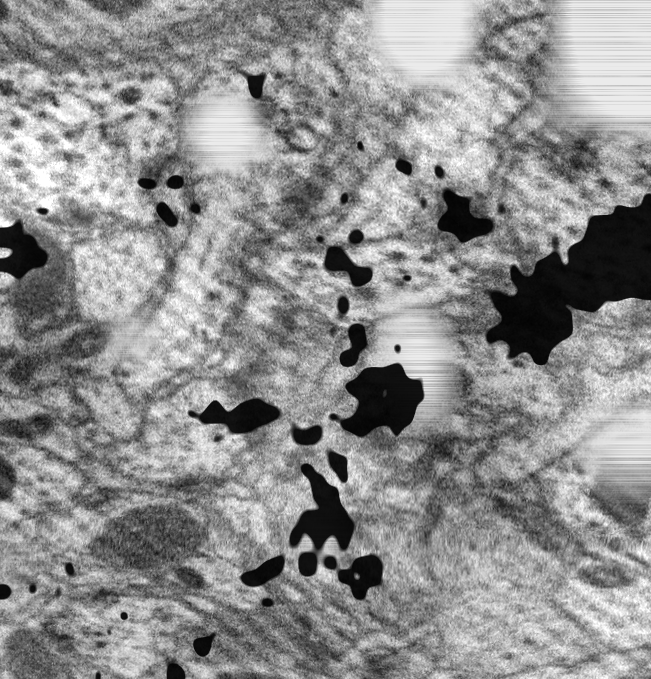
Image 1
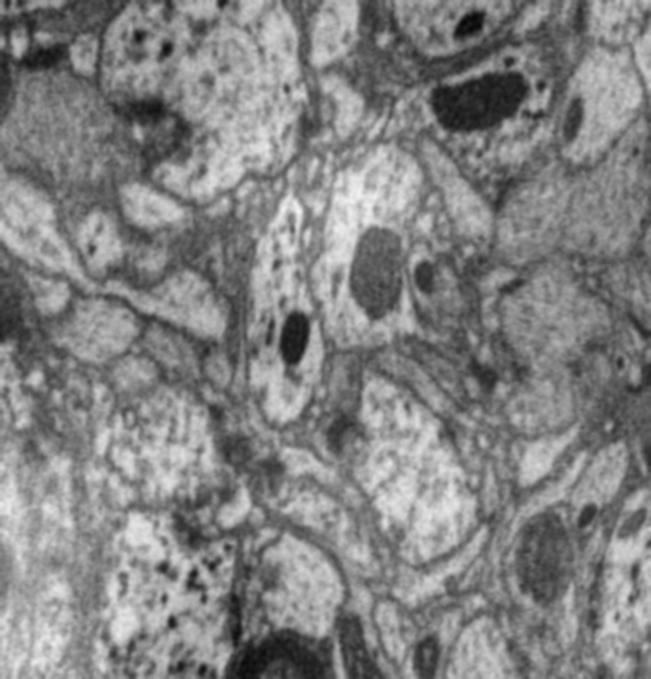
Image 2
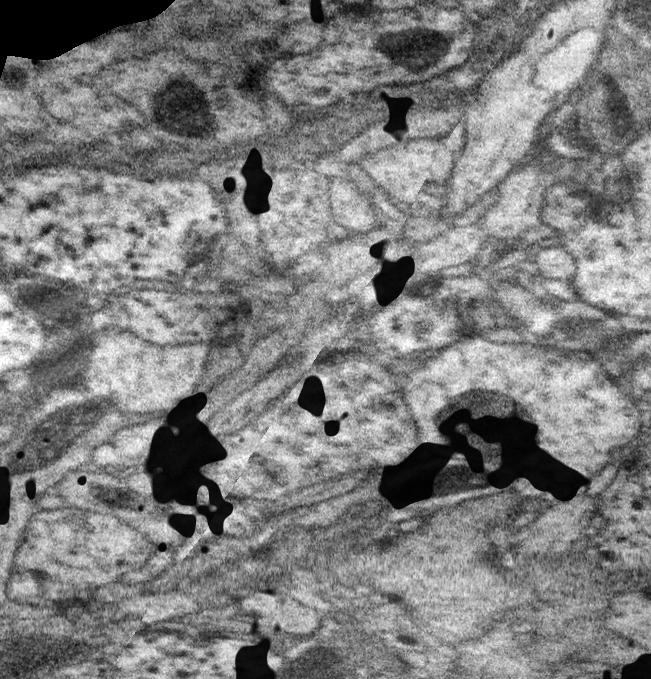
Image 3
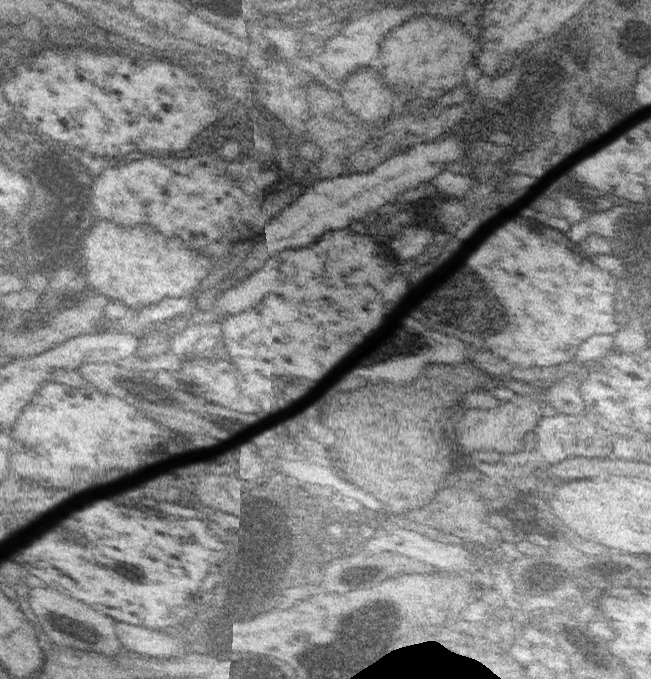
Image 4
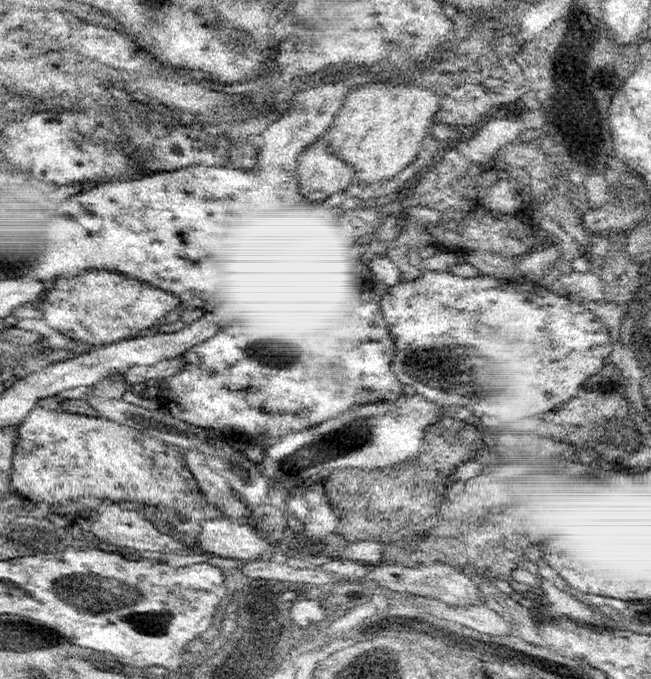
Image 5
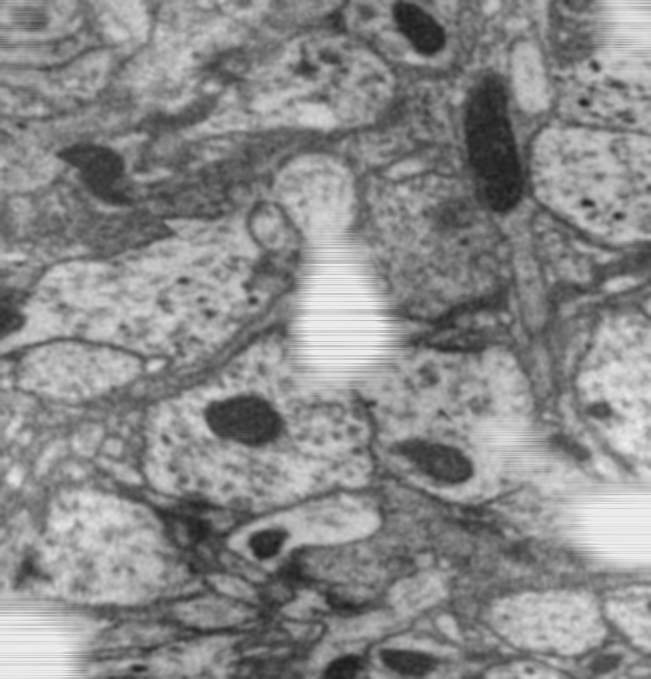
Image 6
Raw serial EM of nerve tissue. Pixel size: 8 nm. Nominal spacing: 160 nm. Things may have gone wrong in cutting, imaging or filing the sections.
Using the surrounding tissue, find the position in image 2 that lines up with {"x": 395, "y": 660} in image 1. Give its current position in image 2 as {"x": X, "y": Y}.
{"x": 641, "y": 304}

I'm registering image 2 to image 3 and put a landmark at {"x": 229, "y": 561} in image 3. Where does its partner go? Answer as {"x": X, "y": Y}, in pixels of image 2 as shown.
{"x": 526, "y": 536}

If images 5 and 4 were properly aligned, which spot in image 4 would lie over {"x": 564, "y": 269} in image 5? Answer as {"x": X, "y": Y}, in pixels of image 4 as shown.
{"x": 566, "y": 210}

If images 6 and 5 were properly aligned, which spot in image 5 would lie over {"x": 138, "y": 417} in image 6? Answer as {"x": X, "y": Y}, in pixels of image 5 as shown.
{"x": 167, "y": 362}

